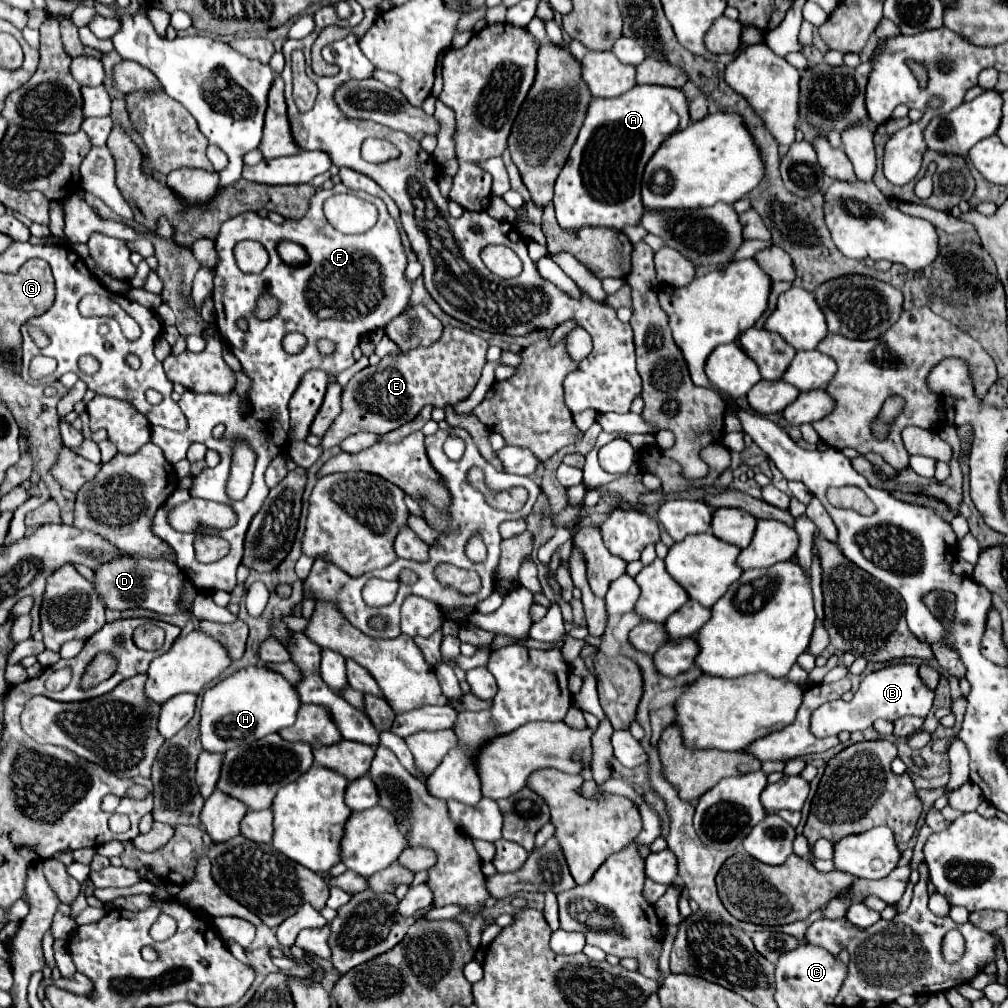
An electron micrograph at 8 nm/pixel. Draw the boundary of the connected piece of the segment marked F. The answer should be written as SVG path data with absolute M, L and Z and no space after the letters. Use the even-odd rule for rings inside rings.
M336 184L332 190L320 188L308 206L308 212L300 220L284 220L282 224L274 224L270 218L262 218L256 212L244 212L240 216L234 216L226 224L222 224L220 234L216 238L216 252L218 252L218 264L214 268L214 312L216 312L216 324L222 334L222 338L228 342L230 350L234 356L240 360L242 372L252 380L250 390L246 394L248 400L238 400L238 394L232 390L224 396L210 396L210 394L194 394L194 392L184 392L178 406L184 412L188 420L188 428L184 432L172 432L168 428L156 428L152 426L152 436L150 442L160 446L168 462L178 462L186 458L186 452L190 444L200 442L210 450L216 450L220 454L220 464L218 468L206 468L192 480L192 488L176 488L172 496L160 506L152 520L152 532L166 544L170 544L176 550L178 556L178 566L180 570L188 572L188 580L198 588L198 590L226 590L232 592L236 586L236 568L240 566L244 553L244 539L252 516L260 510L260 504L266 500L266 483L264 474L268 464L280 456L286 448L288 442L288 432L290 432L290 418L288 418L288 400L298 388L304 372L312 368L326 370L328 374L334 376L332 382L336 382L336 376L350 368L354 364L352 350L354 346L360 344L360 340L378 328L384 328L392 318L404 312L404 308L410 304L410 294L414 282L406 278L406 252L402 246L400 230L394 222L394 218L388 214L386 204L370 196L366 192L358 192L360 198L372 202L380 210L380 220L376 222L374 228L370 228L364 234L358 236L348 236L342 232L336 232L324 212L322 204L328 196L340 194L340 192L350 192L344 184ZM240 240L258 240L270 254L268 266L260 274L246 274L236 266L234 260L234 246ZM278 240L292 240L300 246L306 248L308 252L308 262L302 266L290 266L284 264L282 258L276 252L276 242ZM260 294L272 294L280 300L280 312L272 320L258 320L254 318L252 310ZM238 318L248 318L248 330L238 328ZM288 332L300 332L308 338L308 346L300 354L286 354L280 346L280 340ZM318 340L330 340L334 342L334 352L330 356L320 354L318 350ZM242 404L248 404L244 410ZM216 424L226 426L226 438L214 440L212 438L212 428ZM260 428L266 428L270 437L260 437ZM232 438L242 438L246 440L258 454L256 460L256 470L252 478L252 486L245 498L239 501L231 501L224 488L228 480L228 470L230 470L230 440ZM188 498L208 498L214 502L224 502L232 506L232 510L238 516L238 522L232 528L226 530L216 530L216 528L202 528L200 533L176 532L170 528L170 524L164 524L164 512L172 510L176 504L186 502ZM196 534L206 534L220 536L230 544L228 554L214 562L214 564L194 564L194 540Z

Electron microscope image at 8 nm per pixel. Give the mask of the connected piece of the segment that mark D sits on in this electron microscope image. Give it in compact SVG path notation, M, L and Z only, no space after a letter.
M118 556L116 560L102 564L96 570L94 586L100 598L104 600L106 608L112 608L112 610L148 608L158 614L176 614L180 612L178 598L182 594L184 582L182 582L182 572L178 576L178 566L168 560L162 560L162 558L148 560L142 556Z

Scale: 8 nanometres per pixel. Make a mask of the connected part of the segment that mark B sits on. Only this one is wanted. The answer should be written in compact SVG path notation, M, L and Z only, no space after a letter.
M892 664L882 670L876 670L868 674L860 688L854 694L852 702L844 700L834 700L824 706L820 706L812 714L812 732L816 736L836 736L838 732L856 732L856 730L866 730L872 726L874 720L884 718L884 720L898 720L902 716L920 716L926 718L934 702L934 690L930 690L920 674L916 664Z

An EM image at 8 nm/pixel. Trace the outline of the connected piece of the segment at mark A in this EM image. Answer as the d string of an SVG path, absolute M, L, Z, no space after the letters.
M648 84L634 86L628 94L622 94L618 98L594 98L588 106L588 116L580 128L578 140L574 142L572 152L554 186L554 208L560 228L578 230L584 226L604 226L590 222L606 222L606 228L620 230L626 224L638 224L642 216L640 182L644 166L670 134L682 130L688 124L688 100L682 88L660 88Z

